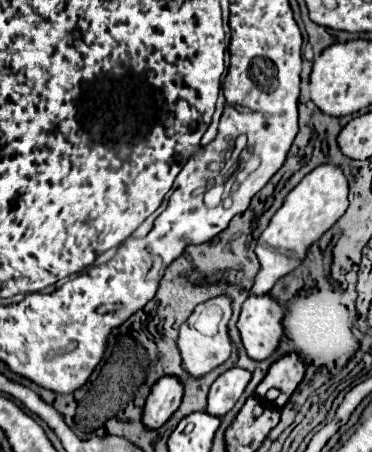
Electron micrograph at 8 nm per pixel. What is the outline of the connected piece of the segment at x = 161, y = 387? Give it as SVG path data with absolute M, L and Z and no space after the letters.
M173 376L161 378L147 396L143 408L143 426L149 430L161 428L179 408L181 398L183 398L183 386L179 384L179 380Z

